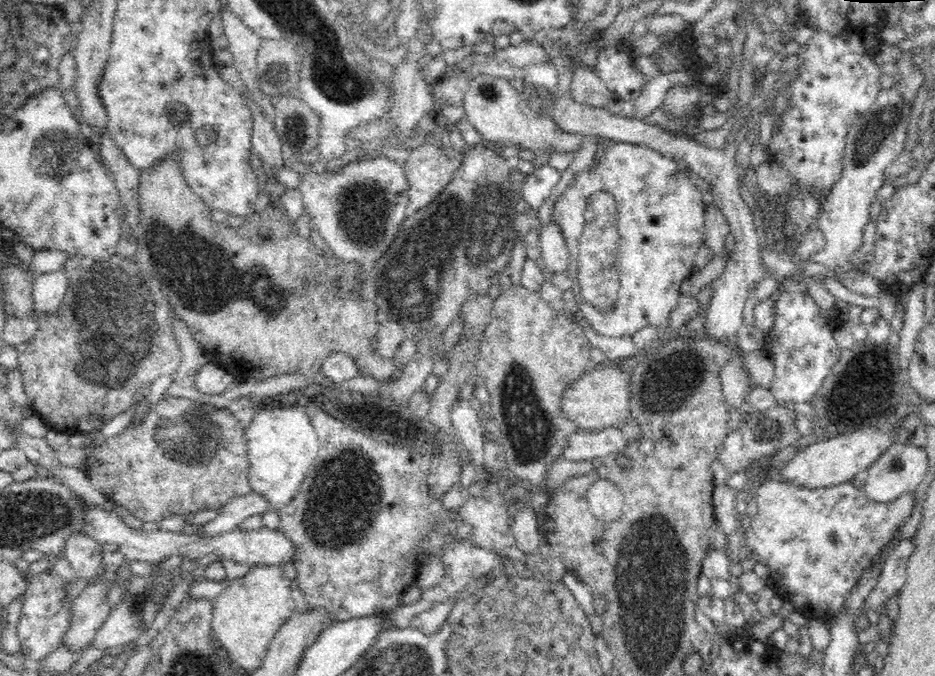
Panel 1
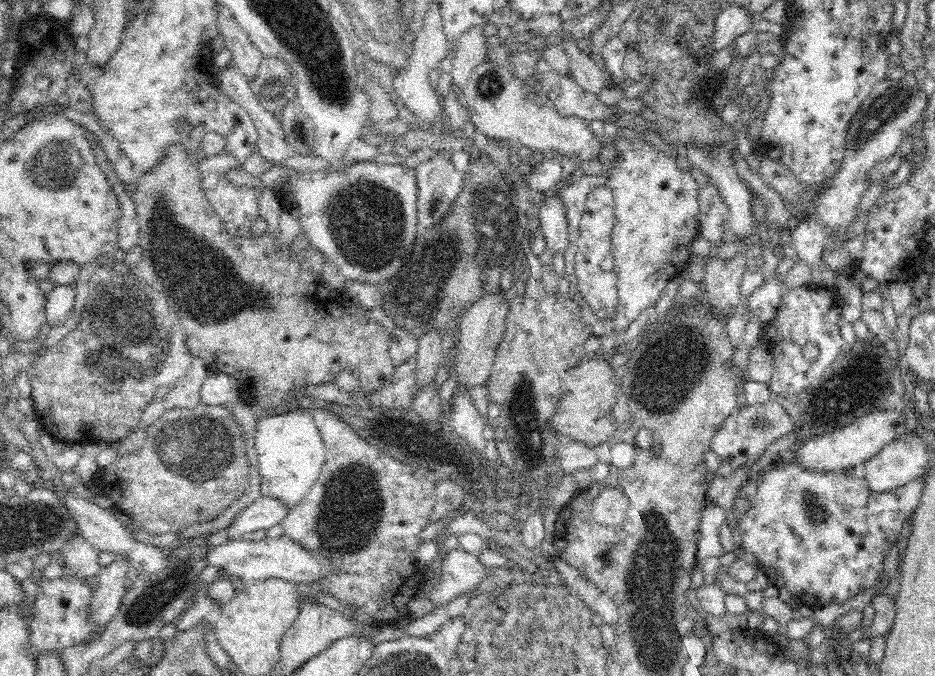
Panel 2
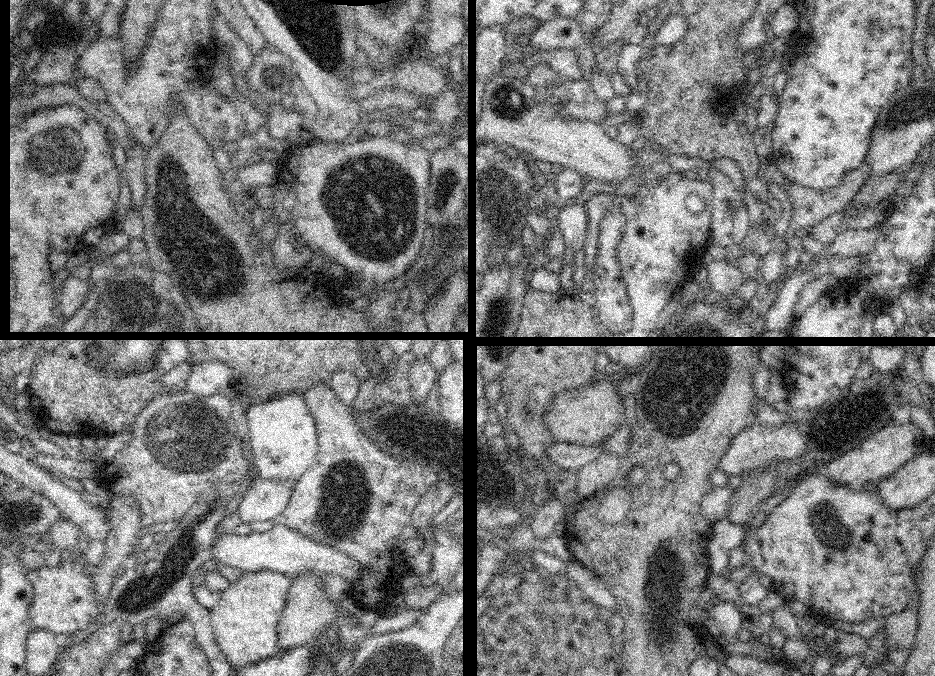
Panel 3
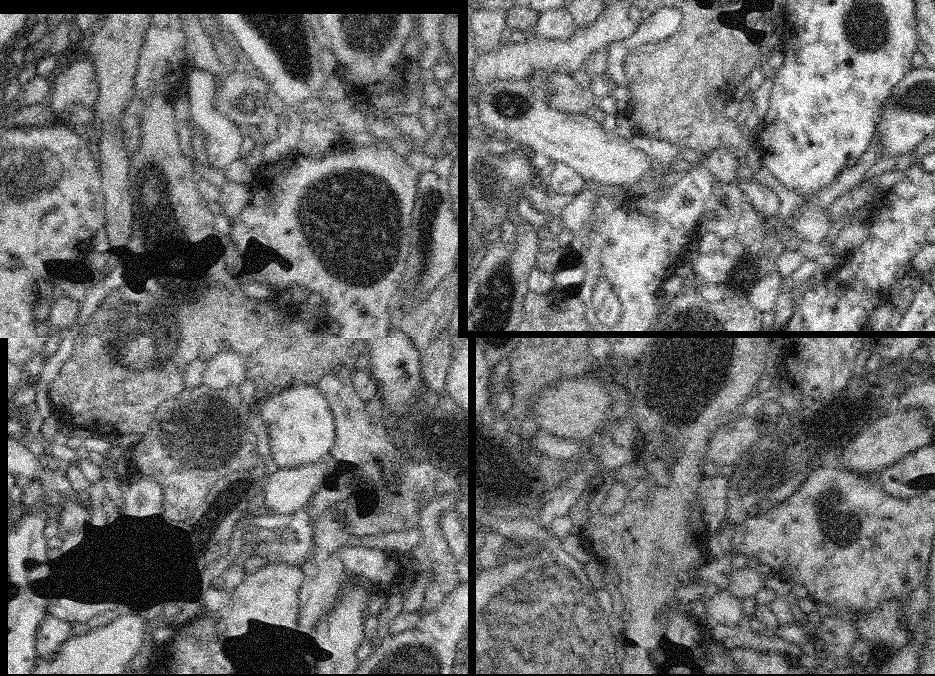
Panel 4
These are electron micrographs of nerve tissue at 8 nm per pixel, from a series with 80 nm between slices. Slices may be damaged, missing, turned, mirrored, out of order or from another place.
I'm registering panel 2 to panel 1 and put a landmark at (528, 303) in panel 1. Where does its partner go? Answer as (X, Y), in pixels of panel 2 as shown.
(532, 313)

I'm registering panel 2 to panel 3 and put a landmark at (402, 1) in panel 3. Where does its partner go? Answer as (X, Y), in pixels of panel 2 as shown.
(396, 18)

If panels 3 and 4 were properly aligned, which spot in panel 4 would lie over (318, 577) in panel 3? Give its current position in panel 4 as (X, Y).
(331, 573)

